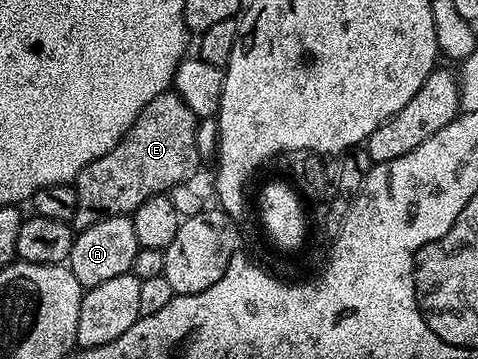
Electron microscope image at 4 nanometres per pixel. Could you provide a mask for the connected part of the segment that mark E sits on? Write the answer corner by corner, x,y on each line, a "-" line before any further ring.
174,92
154,96
154,100
150,100
150,104
142,108
142,112
138,112
138,120
134,120
122,140
118,140
118,144
114,144
114,148
110,148
106,156
98,156
98,160
86,164
86,168
82,168
82,172
77,176
74,185
80,209
76,212
75,225
83,228
109,214
130,216
146,200
159,194
167,195
169,190
183,182
191,183
202,162
196,139
197,121
196,114
190,112
190,108
186,108
184,101

